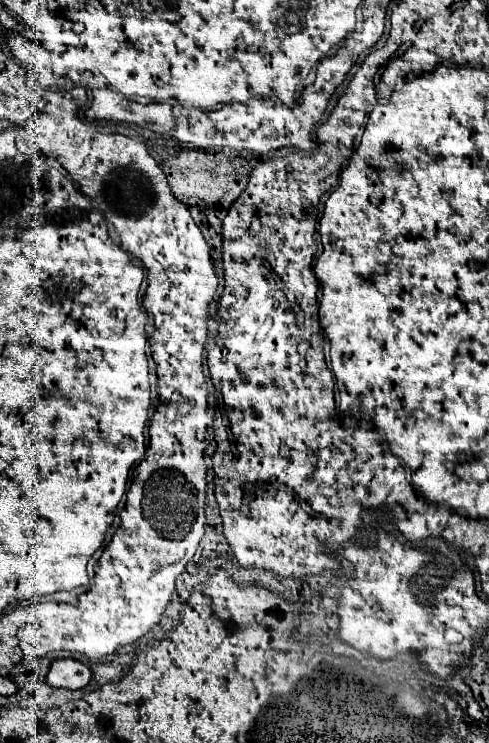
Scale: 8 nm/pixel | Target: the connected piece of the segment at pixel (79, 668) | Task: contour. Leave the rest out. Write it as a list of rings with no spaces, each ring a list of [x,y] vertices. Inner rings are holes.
[[[55,659],[51,663],[47,683],[53,687],[65,689],[81,689],[91,679],[91,669],[77,659]]]

